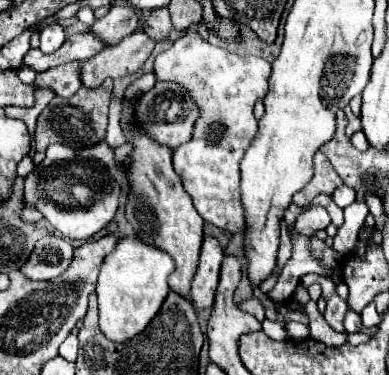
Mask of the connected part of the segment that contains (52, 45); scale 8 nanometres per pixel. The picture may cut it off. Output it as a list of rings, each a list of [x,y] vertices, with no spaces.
[[[52,23],[52,25],[46,25],[42,31],[40,31],[40,49],[44,53],[54,53],[56,49],[62,47],[62,43],[66,41],[66,35],[64,35],[64,27],[60,23]]]

